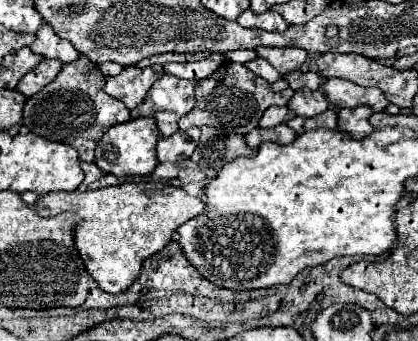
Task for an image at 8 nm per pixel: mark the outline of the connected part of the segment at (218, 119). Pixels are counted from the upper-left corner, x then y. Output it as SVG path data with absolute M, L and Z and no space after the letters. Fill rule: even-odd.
M225 61L217 73L207 77L203 83L197 83L195 87L195 107L187 115L179 119L179 129L189 127L215 127L227 133L239 133L247 135L251 129L257 127L261 115L271 105L287 105L293 95L293 89L285 89L283 93L273 93L271 85L265 79L259 79L253 71L249 71L241 63Z

